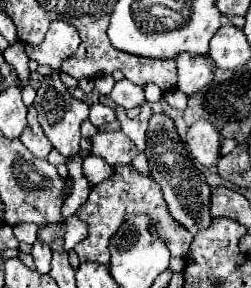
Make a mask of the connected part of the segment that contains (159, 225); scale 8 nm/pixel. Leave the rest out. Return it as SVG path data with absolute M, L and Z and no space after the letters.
M131 165L113 167L113 169L115 171L109 179L91 187L87 201L75 213L89 227L87 237L75 245L75 253L79 255L79 261L95 261L101 265L109 265L109 241L111 241L111 237L117 233L117 229L127 219L131 219L137 213L145 213L149 217L151 231L159 239L165 239L165 243L171 251L171 257L185 257L185 253L189 249L189 231L183 225L175 223L175 219L171 217L169 207L163 199L161 187L149 175L135 171Z

